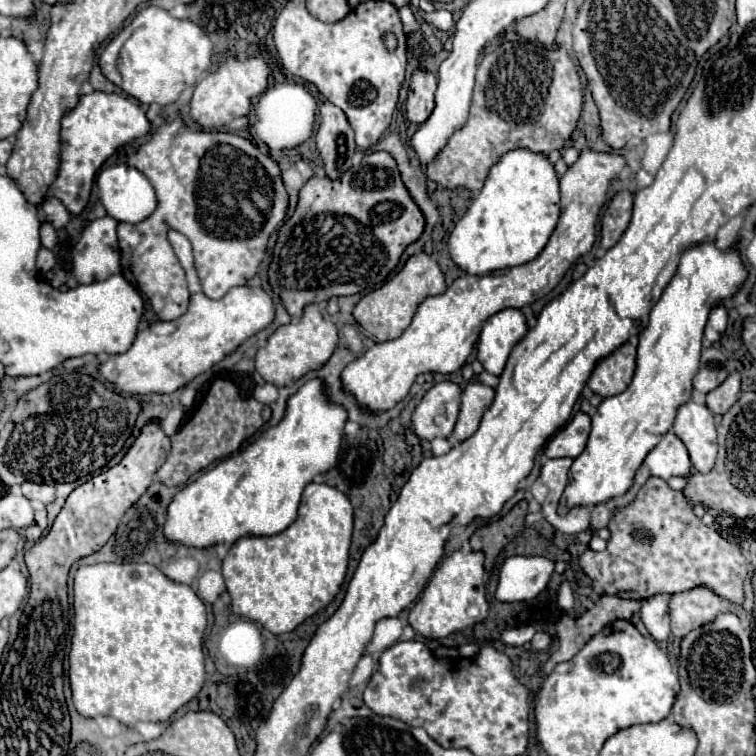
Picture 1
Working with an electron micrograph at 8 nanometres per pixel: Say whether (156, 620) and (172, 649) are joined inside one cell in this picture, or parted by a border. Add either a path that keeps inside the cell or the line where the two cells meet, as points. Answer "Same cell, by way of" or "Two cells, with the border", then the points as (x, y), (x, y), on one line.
Same cell, by way of (166, 634)

